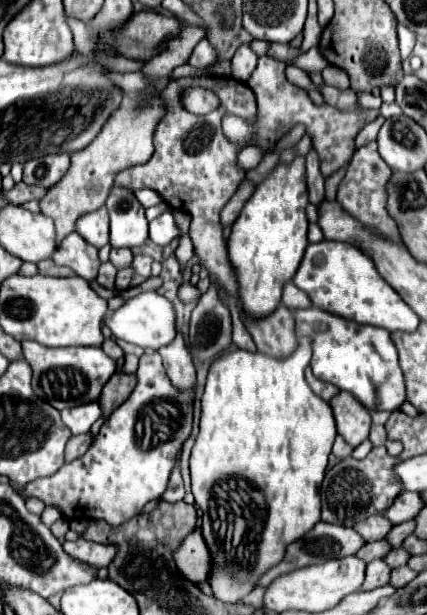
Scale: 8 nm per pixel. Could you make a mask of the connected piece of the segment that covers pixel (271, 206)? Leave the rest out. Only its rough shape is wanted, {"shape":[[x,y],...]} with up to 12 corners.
{"shape":[[280,160],[228,252],[248,312],[272,312],[308,246],[306,160]]}

